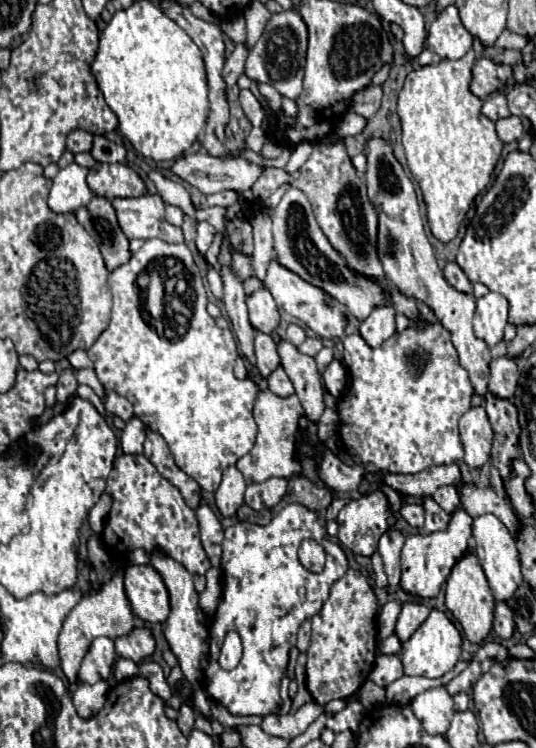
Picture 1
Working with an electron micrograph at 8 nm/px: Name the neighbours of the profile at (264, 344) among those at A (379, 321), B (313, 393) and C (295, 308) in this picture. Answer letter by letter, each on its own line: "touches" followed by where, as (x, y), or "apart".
A: apart
B: touches (277, 352)
C: apart

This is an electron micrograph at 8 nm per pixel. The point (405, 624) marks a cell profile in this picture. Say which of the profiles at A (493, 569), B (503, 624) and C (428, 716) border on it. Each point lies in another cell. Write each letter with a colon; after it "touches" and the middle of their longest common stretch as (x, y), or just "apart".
A: apart
B: apart
C: apart

